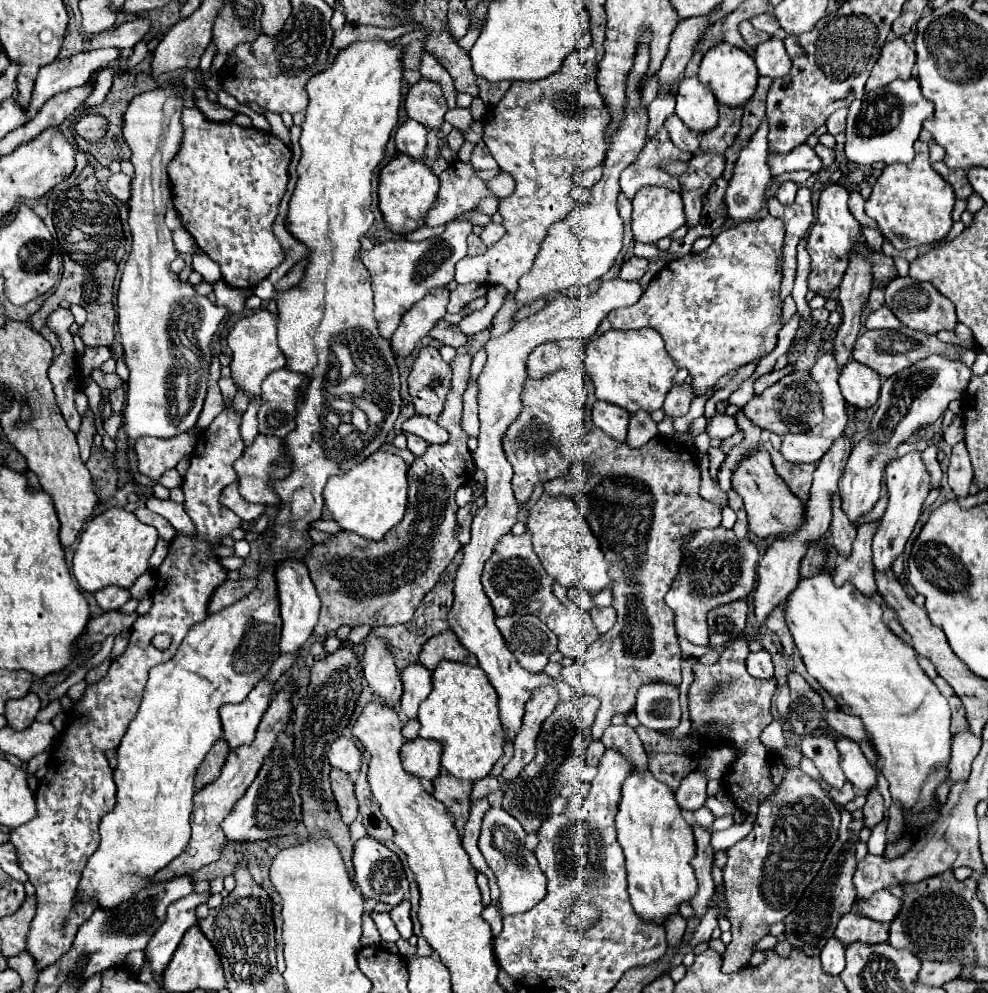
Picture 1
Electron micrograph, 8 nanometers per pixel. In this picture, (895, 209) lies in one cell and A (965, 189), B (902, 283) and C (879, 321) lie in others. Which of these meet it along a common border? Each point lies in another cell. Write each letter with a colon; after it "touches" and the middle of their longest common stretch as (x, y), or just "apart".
A: touches (944, 180)
B: apart
C: apart

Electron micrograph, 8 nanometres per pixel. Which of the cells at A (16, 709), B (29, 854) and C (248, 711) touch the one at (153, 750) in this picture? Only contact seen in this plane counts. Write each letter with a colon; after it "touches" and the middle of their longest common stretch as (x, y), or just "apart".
A: apart
B: touches (98, 844)
C: touches (233, 703)

